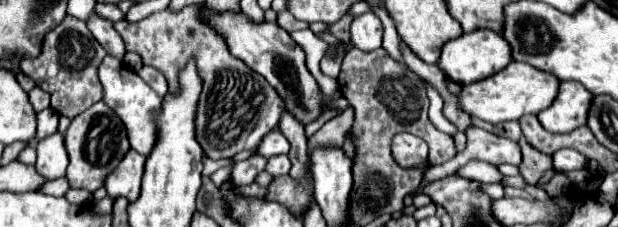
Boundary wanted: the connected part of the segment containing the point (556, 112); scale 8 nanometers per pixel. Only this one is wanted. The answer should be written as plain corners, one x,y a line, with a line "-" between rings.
561,82
561,92
557,94
557,100
545,112
539,112
537,118
547,132
567,134
581,126
587,126
591,102
593,94
581,88
581,84

